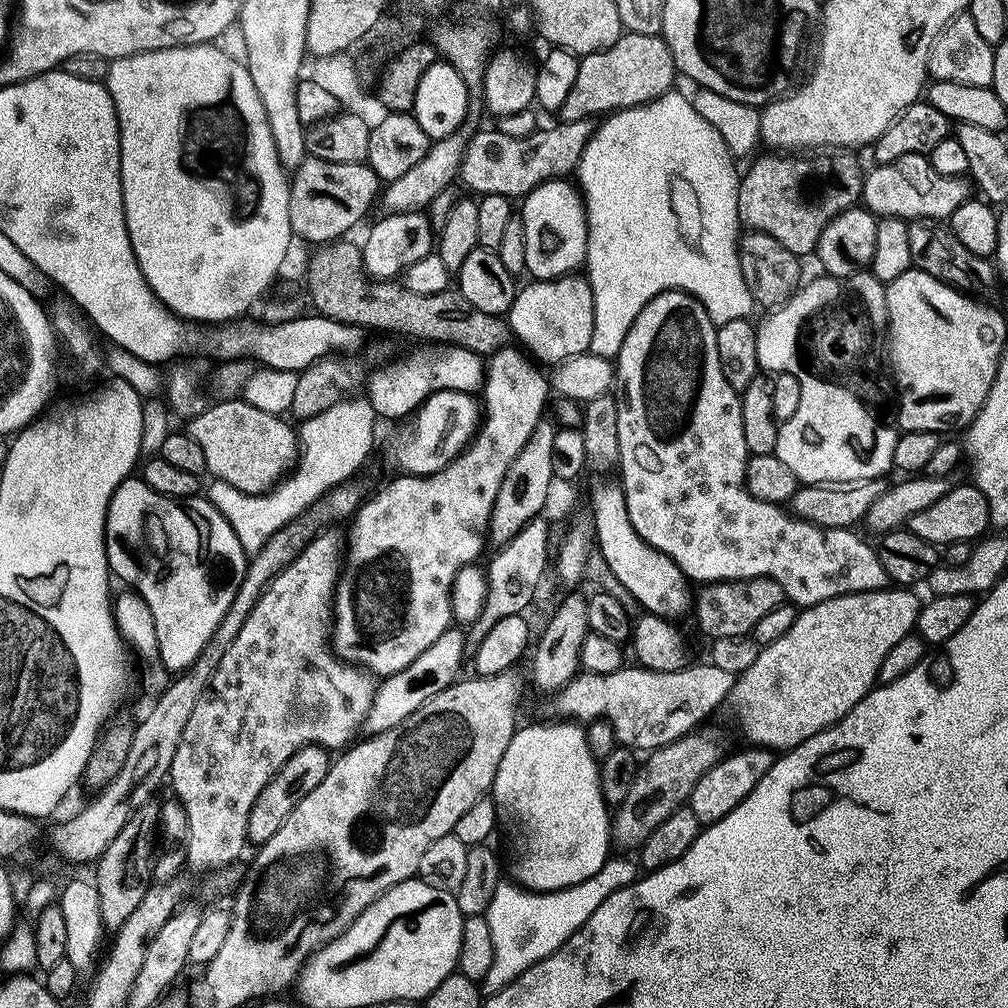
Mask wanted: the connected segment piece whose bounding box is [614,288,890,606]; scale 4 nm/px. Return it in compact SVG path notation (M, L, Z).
M675 288L669 292L658 294L650 302L646 302L646 306L642 306L638 318L634 318L634 322L630 326L630 330L622 342L622 350L616 357L614 357L615 379L618 381L618 388L620 386L620 392L618 391L618 399L616 401L616 409L618 410L618 426L616 427L616 433L618 434L618 450L620 451L618 469L620 468L621 476L619 479L622 481L624 497L626 498L626 514L630 514L630 522L634 526L634 530L644 539L644 541L646 541L647 544L654 546L659 550L659 552L669 556L671 560L673 560L675 564L683 570L684 575L688 577L689 581L695 582L700 586L705 584L717 584L720 580L749 580L750 578L765 576L774 582L778 582L778 586L782 586L785 597L797 606L807 606L809 604L817 604L818 602L826 602L830 598L834 598L835 596L845 596L851 592L873 592L879 588L889 587L890 581L888 575L886 574L886 570L882 570L882 562L878 558L875 547L873 547L871 543L868 545L867 542L859 536L859 531L850 528L819 528L816 524L800 520L798 517L789 514L783 507L781 507L781 505L762 502L758 498L754 498L754 494L750 494L748 489L744 487L744 471L748 465L749 454L746 450L746 437L742 434L742 406L740 405L740 393L735 392L735 390L730 386L730 382L726 382L726 377L722 375L722 362L718 362L718 338L716 337L716 329L717 325L713 324L710 314L704 309L702 302L694 299L690 293L681 292L679 288Z

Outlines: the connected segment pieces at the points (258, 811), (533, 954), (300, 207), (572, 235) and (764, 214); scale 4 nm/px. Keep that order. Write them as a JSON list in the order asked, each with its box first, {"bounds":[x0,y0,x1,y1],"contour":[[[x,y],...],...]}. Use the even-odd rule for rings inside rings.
[{"bounds":[246,744,329,846],"contour":[[[308,744],[286,759],[286,766],[282,766],[282,770],[278,770],[278,774],[274,774],[266,786],[262,786],[262,794],[258,794],[258,798],[254,798],[254,806],[250,806],[250,818],[246,818],[249,845],[259,846],[274,838],[282,822],[290,818],[294,806],[298,806],[298,802],[302,802],[302,798],[306,798],[306,794],[310,794],[310,790],[314,790],[322,778],[326,778],[329,763],[329,749],[317,744]]]},{"bounds":[482,858,638,997],"contour":[[[610,858],[602,866],[602,870],[594,874],[594,878],[586,878],[586,882],[578,882],[574,886],[553,892],[531,892],[529,888],[521,888],[515,882],[501,882],[494,890],[494,898],[490,898],[490,906],[486,913],[490,926],[490,939],[494,941],[494,966],[490,966],[490,974],[486,974],[486,978],[482,981],[483,995],[489,997],[500,992],[506,986],[513,984],[523,972],[530,970],[530,966],[542,962],[547,956],[557,952],[589,920],[594,910],[598,910],[598,906],[602,906],[602,902],[610,898],[610,894],[637,879],[638,868],[633,861],[632,864],[628,860]]]},{"bounds":[288,155,382,246],"contour":[[[305,155],[293,172],[288,185],[290,226],[299,239],[309,240],[312,246],[347,237],[348,231],[371,210],[372,199],[377,199],[382,188],[378,174],[366,162],[326,162]]]},{"bounds":[522,178,588,280],"contour":[[[564,178],[548,180],[522,200],[528,207],[528,257],[524,264],[529,277],[537,280],[554,280],[575,273],[588,255],[588,214],[584,210],[584,198],[575,183],[568,183],[572,182]]]},{"bounds":[738,150,865,258],"contour":[[[816,150],[811,154],[768,154],[772,156],[760,156],[745,171],[740,178],[740,189],[738,190],[738,214],[740,215],[741,225],[745,229],[753,232],[761,232],[762,234],[770,234],[770,238],[778,238],[778,242],[782,242],[782,246],[786,246],[786,250],[790,250],[796,256],[801,258],[811,257],[816,250],[816,243],[820,237],[822,229],[828,225],[838,214],[842,214],[847,208],[857,207],[861,203],[864,195],[864,177],[865,173],[860,172],[860,164],[855,160],[853,153],[848,150]]]}]

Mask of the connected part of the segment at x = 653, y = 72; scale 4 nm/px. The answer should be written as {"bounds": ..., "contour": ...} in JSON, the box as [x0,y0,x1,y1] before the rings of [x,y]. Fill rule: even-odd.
{"bounds":[558,31,678,121],"contour":[[[625,31],[614,46],[579,57],[579,62],[574,87],[570,89],[570,94],[566,94],[566,102],[562,102],[558,113],[561,121],[587,120],[596,118],[599,112],[611,114],[622,108],[649,104],[663,92],[669,91],[675,85],[672,83],[678,80],[670,46],[660,34],[651,36]]]}

